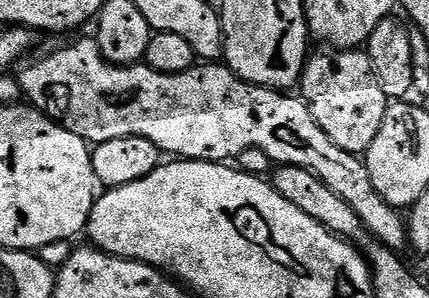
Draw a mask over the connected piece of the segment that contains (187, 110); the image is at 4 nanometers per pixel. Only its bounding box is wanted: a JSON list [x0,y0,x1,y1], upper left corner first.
[18,40,409,251]

